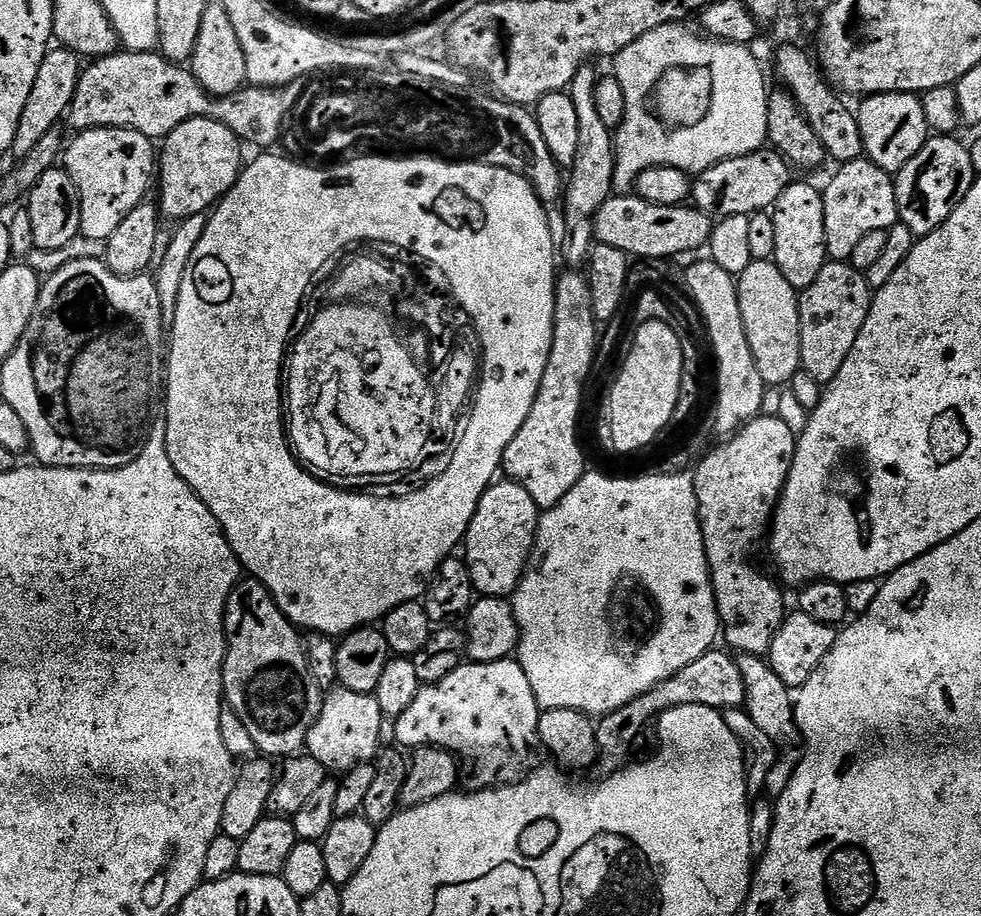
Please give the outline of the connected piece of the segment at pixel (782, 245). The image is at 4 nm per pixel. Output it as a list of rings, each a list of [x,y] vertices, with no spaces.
[[[793,182],[782,190],[778,202],[772,212],[774,218],[775,245],[774,263],[782,274],[786,274],[786,282],[797,290],[803,290],[818,278],[822,266],[828,260],[826,250],[826,226],[824,225],[824,193],[812,184]]]

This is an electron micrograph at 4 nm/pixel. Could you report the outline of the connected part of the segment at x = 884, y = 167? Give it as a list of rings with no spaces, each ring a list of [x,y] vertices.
[[[877,92],[861,100],[864,101],[858,107],[856,121],[864,143],[864,156],[883,172],[899,174],[930,138],[921,97],[911,92]]]

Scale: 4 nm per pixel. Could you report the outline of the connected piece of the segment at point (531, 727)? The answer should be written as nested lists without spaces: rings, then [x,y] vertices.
[[[509,658],[507,660],[499,660],[498,662],[461,662],[452,673],[447,674],[436,684],[425,684],[418,690],[418,694],[414,698],[414,702],[410,702],[407,710],[402,710],[402,714],[395,717],[396,724],[396,740],[397,745],[403,746],[408,750],[417,748],[444,748],[447,752],[452,753],[457,761],[462,765],[463,780],[462,784],[467,791],[481,792],[484,788],[498,788],[505,784],[514,784],[518,780],[523,780],[533,768],[537,767],[536,751],[541,751],[540,743],[540,703],[534,698],[534,690],[530,687],[530,681],[526,678],[526,670],[522,670],[519,659]]]

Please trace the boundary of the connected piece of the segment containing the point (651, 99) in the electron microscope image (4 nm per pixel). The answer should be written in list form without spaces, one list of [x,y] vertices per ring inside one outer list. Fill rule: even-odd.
[[[680,22],[658,26],[642,34],[638,42],[630,42],[614,58],[614,77],[625,94],[624,120],[614,132],[616,173],[612,186],[617,193],[627,193],[635,185],[638,174],[647,168],[665,164],[699,174],[718,162],[751,156],[765,147],[770,88],[764,85],[764,72],[751,52],[753,49],[743,44],[721,44],[684,26]]]

